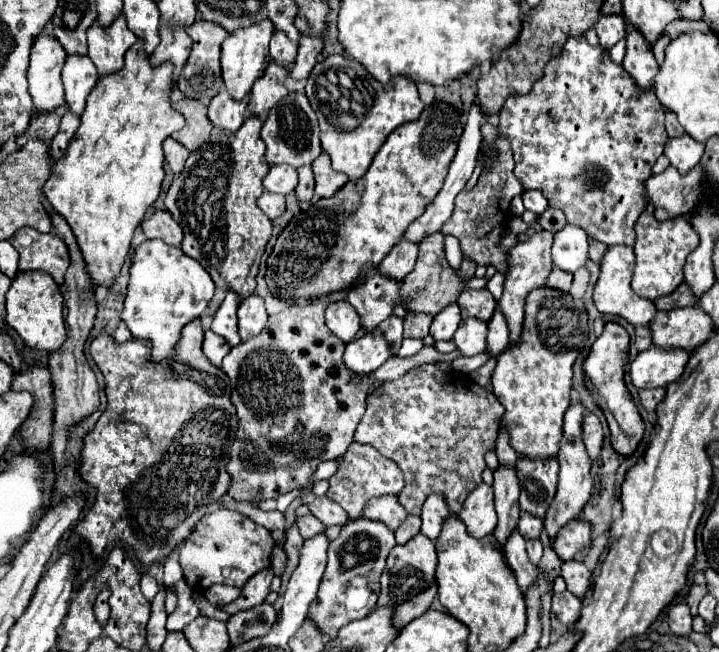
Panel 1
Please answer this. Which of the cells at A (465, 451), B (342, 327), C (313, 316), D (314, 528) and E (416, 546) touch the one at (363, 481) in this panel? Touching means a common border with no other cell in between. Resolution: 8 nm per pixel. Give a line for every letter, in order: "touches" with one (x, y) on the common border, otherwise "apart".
A: touches (386, 457)
B: apart
C: touches (346, 450)
D: apart
E: apart

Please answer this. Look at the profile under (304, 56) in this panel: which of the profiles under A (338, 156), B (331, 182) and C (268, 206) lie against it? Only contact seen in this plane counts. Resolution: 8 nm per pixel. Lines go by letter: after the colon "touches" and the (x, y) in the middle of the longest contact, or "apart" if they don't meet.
A: touches (313, 67)
B: apart
C: apart

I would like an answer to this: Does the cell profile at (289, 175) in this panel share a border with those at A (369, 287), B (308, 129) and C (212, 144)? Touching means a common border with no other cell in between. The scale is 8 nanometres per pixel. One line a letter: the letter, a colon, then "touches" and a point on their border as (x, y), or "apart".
A: apart
B: touches (285, 163)
C: touches (264, 177)

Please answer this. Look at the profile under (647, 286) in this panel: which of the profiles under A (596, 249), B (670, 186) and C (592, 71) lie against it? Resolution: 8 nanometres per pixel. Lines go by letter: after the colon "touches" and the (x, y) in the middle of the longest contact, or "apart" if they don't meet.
A: apart
B: touches (665, 219)
C: touches (635, 223)

